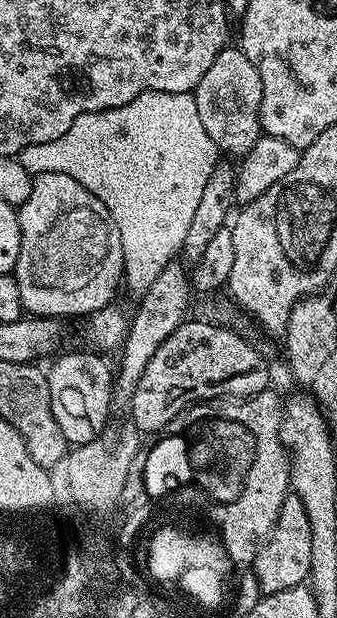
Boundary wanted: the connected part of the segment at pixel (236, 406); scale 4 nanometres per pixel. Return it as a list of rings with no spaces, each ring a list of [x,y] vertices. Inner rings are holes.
[[[267,388],[251,395],[249,398],[239,399],[234,395],[229,395],[222,403],[223,417],[228,420],[238,421],[245,426],[252,435],[258,437],[260,442],[260,454],[258,454],[258,464],[254,466],[254,472],[250,476],[248,488],[242,496],[242,500],[230,508],[221,511],[220,516],[220,537],[234,564],[246,562],[253,563],[261,543],[272,533],[277,525],[280,508],[286,495],[290,492],[290,458],[289,451],[282,443],[279,436],[279,428],[282,427],[284,417],[283,399]],[[248,492],[254,492],[254,496],[248,496]]]

